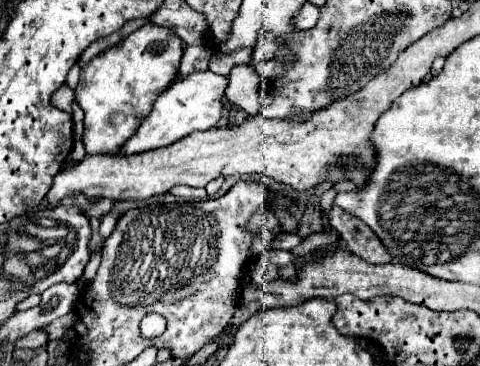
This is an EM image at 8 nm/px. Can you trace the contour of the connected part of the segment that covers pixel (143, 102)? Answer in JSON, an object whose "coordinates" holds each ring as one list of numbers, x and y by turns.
{"coordinates":[[146,23,134,33,130,33,126,39,116,43,114,47,96,55,90,63,82,67,80,83,74,89,74,95,76,95,76,103,84,111,84,145,88,155,116,153,116,149,120,149,122,143,126,143,128,137,134,135,144,115,152,111,156,95,160,95,178,77,180,57,182,57,182,41,176,37,176,33,172,29]]}

